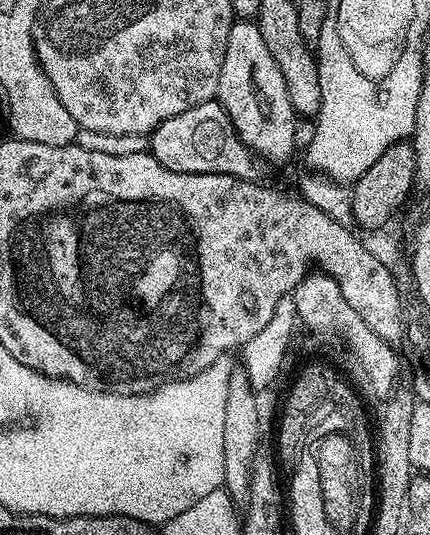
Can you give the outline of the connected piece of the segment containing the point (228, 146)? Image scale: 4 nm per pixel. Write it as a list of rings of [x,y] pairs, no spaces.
[[[215,99],[193,105],[185,109],[185,113],[177,113],[177,117],[169,117],[169,121],[161,121],[157,129],[149,136],[149,151],[165,169],[173,169],[177,173],[217,173],[218,175],[236,175],[238,179],[262,180],[264,160],[254,151],[250,151],[241,141],[241,137],[231,126],[231,119],[225,109]]]

